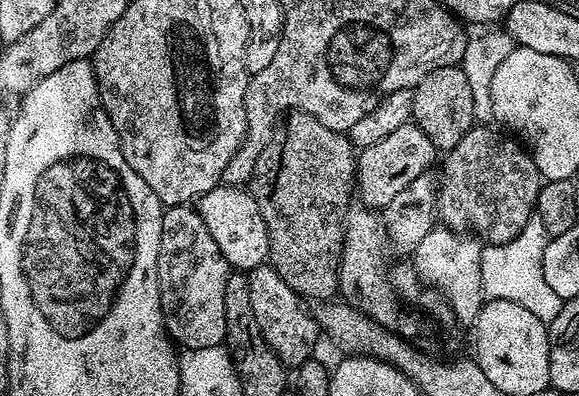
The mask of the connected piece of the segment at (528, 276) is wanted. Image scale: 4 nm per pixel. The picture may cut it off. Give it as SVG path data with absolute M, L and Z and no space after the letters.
M536 213L527 221L527 225L510 243L495 243L482 246L481 249L481 293L486 300L502 299L523 305L535 313L546 325L559 317L563 300L551 293L551 285L543 277L543 249L547 236L543 221Z

